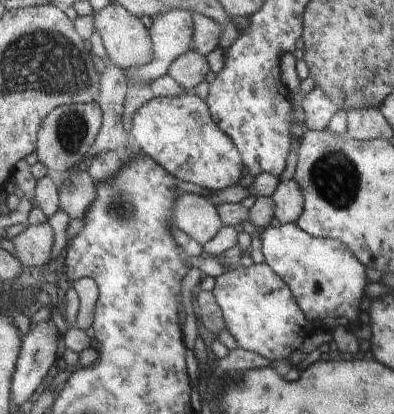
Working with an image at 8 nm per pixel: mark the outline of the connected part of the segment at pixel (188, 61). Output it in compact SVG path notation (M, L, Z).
M191 50L173 62L168 74L188 92L192 92L193 88L197 88L201 82L205 82L205 76L209 72L211 72L211 68L205 54L201 54L199 50Z

